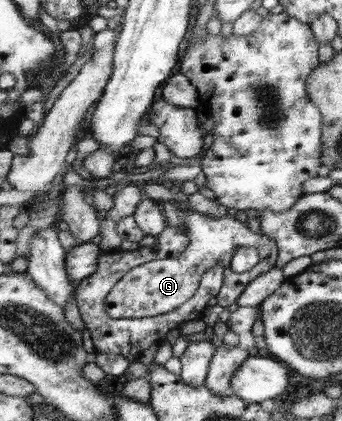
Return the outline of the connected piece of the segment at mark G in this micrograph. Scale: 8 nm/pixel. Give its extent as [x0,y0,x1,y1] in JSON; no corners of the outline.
[104,209,278,319]

